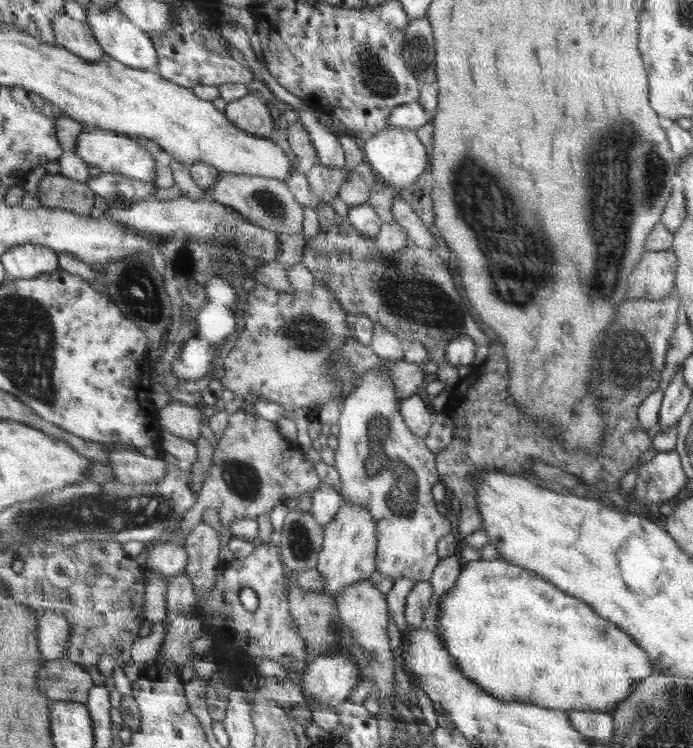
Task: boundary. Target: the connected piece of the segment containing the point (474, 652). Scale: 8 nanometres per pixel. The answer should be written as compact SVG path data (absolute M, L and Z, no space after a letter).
M500 557L495 560L480 559L466 562L461 568L460 576L458 576L454 588L444 598L440 612L438 612L436 634L445 639L445 645L448 647L449 653L453 655L454 661L457 662L458 669L462 671L462 674L469 679L473 679L475 683L478 683L485 691L494 695L497 699L535 703L538 706L556 710L611 712L633 692L634 686L638 682L648 678L654 671L653 661L649 654L617 623L602 618L588 603L582 602L574 595L566 594L565 591L554 586L554 583L549 580L542 578L537 572L518 566L515 563L509 563Z

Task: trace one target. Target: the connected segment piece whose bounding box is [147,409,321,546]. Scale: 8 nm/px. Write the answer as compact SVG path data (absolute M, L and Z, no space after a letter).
M238 410L230 416L228 426L214 448L210 471L202 485L198 504L186 513L186 519L174 529L174 533L164 533L148 541L147 546L184 543L184 538L202 523L202 513L209 508L218 508L222 526L228 529L238 518L257 519L262 514L272 512L278 502L302 498L304 494L312 496L320 486L320 479L314 464L304 458L302 452L290 446L288 440L282 440L276 421L262 420L246 410Z

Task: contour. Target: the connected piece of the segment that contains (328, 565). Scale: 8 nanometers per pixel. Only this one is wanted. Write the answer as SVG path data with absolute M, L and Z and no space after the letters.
M341 501L341 508L324 528L323 545L319 552L316 569L326 579L321 594L335 599L346 586L369 579L376 572L377 523L367 507Z

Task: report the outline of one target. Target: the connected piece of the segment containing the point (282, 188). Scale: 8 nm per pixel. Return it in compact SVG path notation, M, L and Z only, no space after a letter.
M218 172L216 184L212 186L212 190L206 190L205 194L206 199L232 207L250 223L262 226L278 236L302 232L304 206L294 198L289 186L276 178Z

